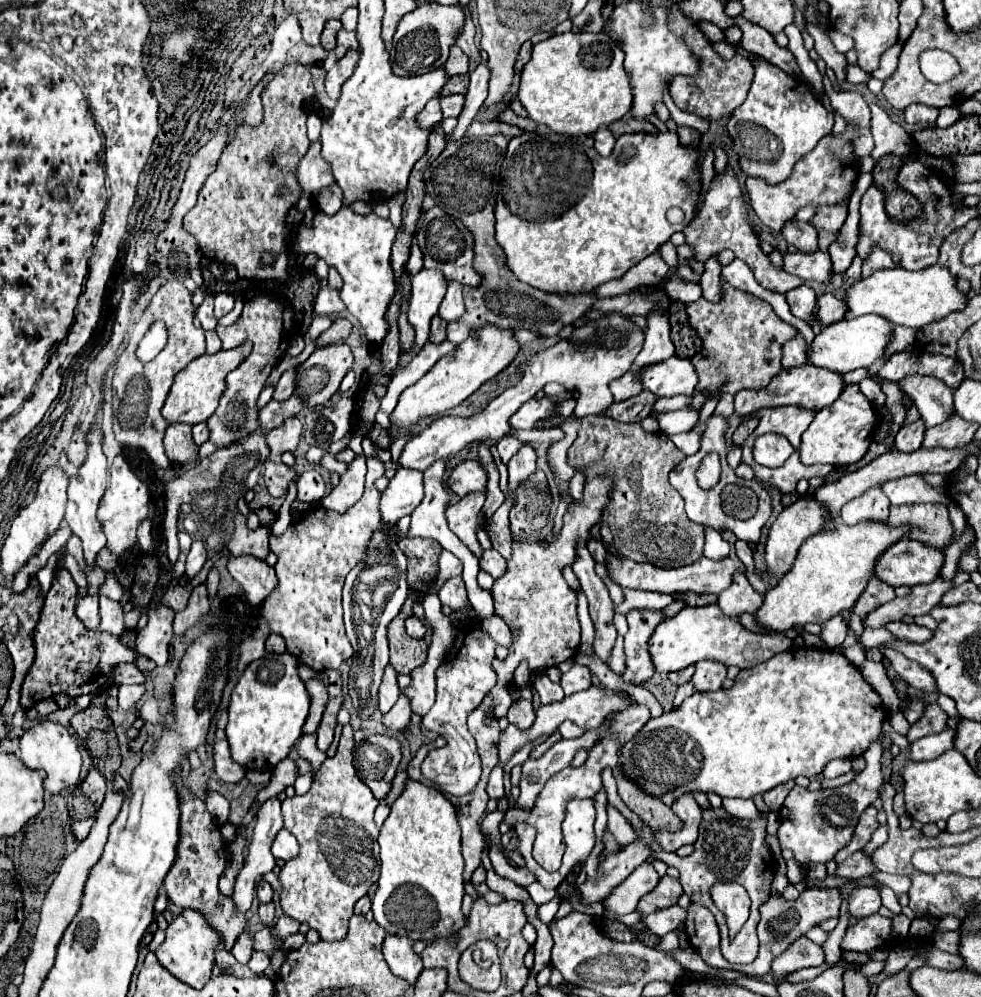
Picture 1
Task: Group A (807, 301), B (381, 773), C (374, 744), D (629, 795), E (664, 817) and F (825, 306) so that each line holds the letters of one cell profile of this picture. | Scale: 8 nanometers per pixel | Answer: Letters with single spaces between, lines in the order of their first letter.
A
B C
D E
F

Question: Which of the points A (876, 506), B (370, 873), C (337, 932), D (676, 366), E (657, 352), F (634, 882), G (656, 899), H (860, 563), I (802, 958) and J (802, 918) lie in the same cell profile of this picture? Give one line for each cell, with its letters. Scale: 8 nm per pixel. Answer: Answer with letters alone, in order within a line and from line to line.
A
B C
D
E
F
G
H
I
J

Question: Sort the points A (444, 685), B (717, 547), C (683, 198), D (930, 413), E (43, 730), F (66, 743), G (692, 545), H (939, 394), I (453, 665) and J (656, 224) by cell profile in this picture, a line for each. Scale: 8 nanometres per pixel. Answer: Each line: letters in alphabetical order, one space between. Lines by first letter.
A I
B
C J
D H
E F
G

